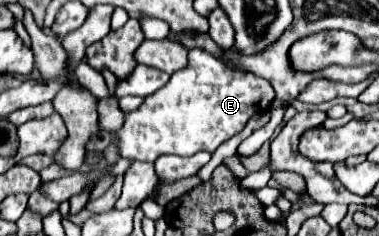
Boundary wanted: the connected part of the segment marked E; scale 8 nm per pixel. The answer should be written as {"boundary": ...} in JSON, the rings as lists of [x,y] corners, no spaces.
{"boundary":[[[191,48],[189,62],[183,70],[173,72],[169,82],[161,90],[147,96],[145,102],[137,110],[129,112],[123,128],[117,134],[99,132],[97,136],[91,136],[91,140],[87,142],[87,150],[89,150],[89,146],[93,146],[93,150],[105,150],[111,142],[117,142],[123,158],[143,160],[143,162],[155,162],[161,154],[179,154],[179,156],[189,154],[191,156],[199,150],[215,152],[225,140],[229,140],[231,136],[241,132],[251,116],[255,116],[257,112],[269,110],[273,100],[275,100],[275,94],[273,94],[273,86],[269,80],[265,80],[253,72],[233,70],[203,48]]]}

